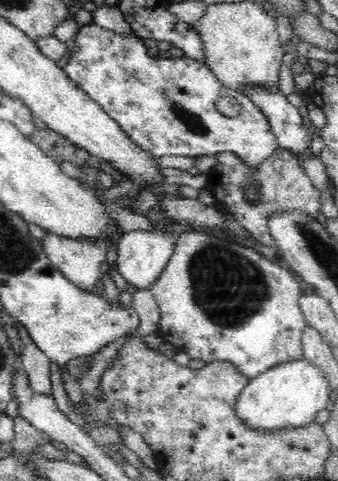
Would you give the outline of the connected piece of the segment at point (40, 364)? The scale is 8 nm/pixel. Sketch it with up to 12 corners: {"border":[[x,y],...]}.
{"border":[[19,326],[21,370],[39,394],[51,392],[50,358]]}

